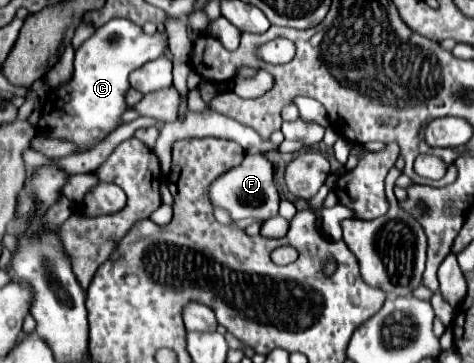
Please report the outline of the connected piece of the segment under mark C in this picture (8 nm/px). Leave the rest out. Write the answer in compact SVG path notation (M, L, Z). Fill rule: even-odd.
M113 18L111 22L99 26L91 38L87 38L75 50L75 70L73 78L51 90L49 102L45 100L43 112L39 118L39 134L43 138L71 142L77 146L75 154L83 154L93 150L107 134L111 134L117 126L121 126L121 116L127 110L127 90L129 74L143 66L149 60L161 56L163 46L167 42L167 34L157 32L155 36L147 36L137 24L127 22L125 18ZM47 104L55 110L63 112L65 118L47 118Z

